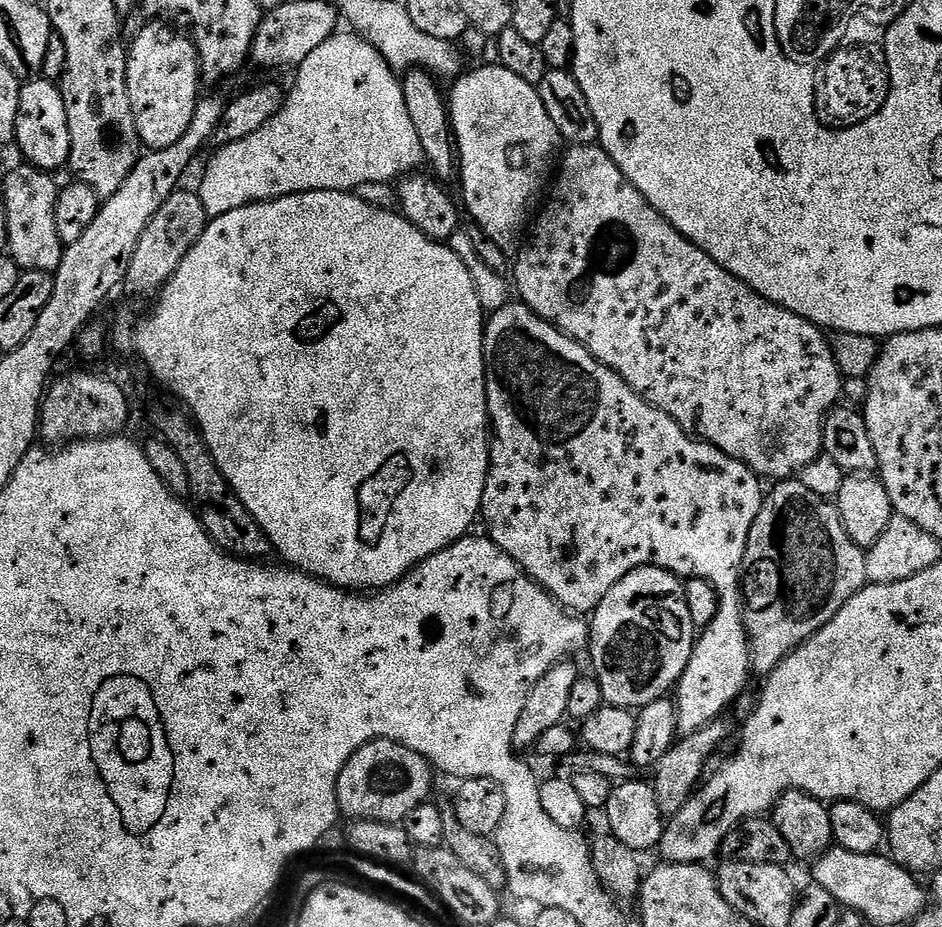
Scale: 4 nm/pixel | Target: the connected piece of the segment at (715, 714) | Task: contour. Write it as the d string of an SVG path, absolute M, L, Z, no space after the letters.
M510 302L506 306L502 306L498 311L491 313L487 317L484 325L484 377L486 378L486 398L488 399L488 422L490 425L490 443L488 446L488 477L486 478L486 486L482 494L482 524L486 529L488 539L494 541L507 556L514 558L516 565L522 569L531 580L536 581L541 588L544 588L552 595L552 599L560 605L561 608L572 614L591 614L596 611L597 606L602 602L602 598L606 598L606 594L610 594L610 590L614 590L614 586L622 579L626 578L626 574L630 574L630 570L635 568L664 568L667 572L673 572L678 577L687 578L688 580L705 580L710 582L710 586L714 586L714 590L718 594L718 614L714 618L714 622L710 622L708 628L703 629L699 633L698 639L692 645L692 657L686 666L686 670L680 675L680 681L676 683L674 689L674 703L676 705L676 731L681 737L694 734L700 728L706 728L709 724L719 721L720 715L739 698L744 692L744 687L748 684L748 668L750 672L750 645L748 637L744 631L744 605L742 603L742 573L744 570L744 555L746 554L746 542L750 538L750 530L754 526L754 518L758 518L758 510L762 510L766 488L763 488L761 477L755 472L750 471L742 462L738 462L734 458L730 458L722 450L718 450L713 444L706 444L703 440L697 440L682 430L682 426L678 426L678 422L674 422L674 418L670 418L662 410L658 410L653 404L648 404L638 393L621 378L617 372L610 370L605 364L598 363L593 356L587 352L582 345L576 340L571 340L566 333L560 332L549 322L544 320L536 313L528 309L523 302Z

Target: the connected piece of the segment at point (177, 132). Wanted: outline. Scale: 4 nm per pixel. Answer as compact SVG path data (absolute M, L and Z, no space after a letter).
M150 22L142 32L136 36L136 41L130 44L127 49L128 69L126 78L128 79L128 98L132 107L132 114L136 129L140 135L140 143L145 149L157 150L159 148L169 148L186 134L186 130L192 121L192 115L196 109L198 93L196 93L196 76L188 72L188 64L195 65L198 57L196 47L191 39L179 36L172 28L160 24L164 22Z

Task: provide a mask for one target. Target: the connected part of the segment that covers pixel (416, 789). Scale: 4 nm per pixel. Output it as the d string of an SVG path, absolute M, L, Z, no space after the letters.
M372 740L346 762L336 783L341 813L353 821L403 822L416 807L429 803L434 769L424 757L393 740Z

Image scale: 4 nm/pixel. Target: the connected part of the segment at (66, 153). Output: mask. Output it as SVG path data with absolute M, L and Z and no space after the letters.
M33 78L21 87L20 90L20 101L18 102L18 126L16 127L16 138L14 141L15 147L20 147L20 152L25 156L27 163L33 168L38 168L42 172L47 172L49 174L56 174L56 171L60 167L67 165L72 159L72 143L70 142L70 126L68 125L68 119L66 118L66 102L64 101L64 96L60 93L59 87L53 81L45 80L43 78Z

